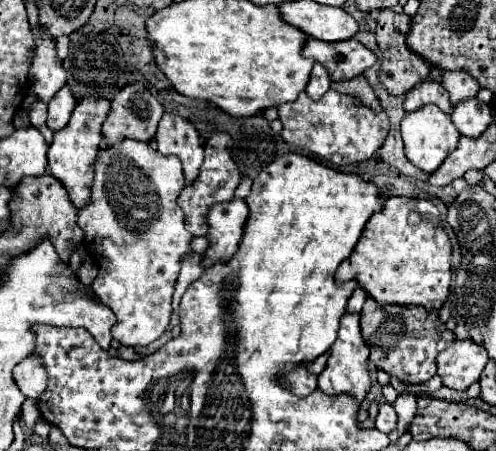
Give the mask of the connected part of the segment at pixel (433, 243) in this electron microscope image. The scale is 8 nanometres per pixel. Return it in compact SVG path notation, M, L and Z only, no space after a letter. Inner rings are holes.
M387 198L383 210L373 214L347 262L335 274L335 284L357 280L377 304L441 308L451 282L451 244L439 224L439 210L429 200ZM411 218L419 218L413 222Z

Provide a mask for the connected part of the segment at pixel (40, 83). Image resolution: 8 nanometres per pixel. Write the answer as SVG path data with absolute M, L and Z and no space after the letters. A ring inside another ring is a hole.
M37 38L29 80L31 88L45 104L51 102L51 98L55 98L55 94L67 84L67 72L55 56L55 40Z

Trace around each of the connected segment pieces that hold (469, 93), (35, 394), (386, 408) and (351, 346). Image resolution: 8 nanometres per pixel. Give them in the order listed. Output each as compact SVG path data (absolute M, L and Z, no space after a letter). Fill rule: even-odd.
M451 72L451 74L443 74L443 88L449 92L449 100L453 106L457 106L463 100L475 98L479 92L479 84L475 82L475 78L471 78L469 74L459 72Z
M35 356L25 358L15 366L13 378L15 378L15 384L19 386L19 390L25 394L25 398L31 398L31 400L37 400L47 386L45 370L43 370L39 358L35 358Z
M383 404L379 408L377 420L375 420L375 428L383 430L385 434L389 434L389 432L393 432L397 428L397 412L393 410L391 404Z
M345 314L341 318L341 328L337 334L335 344L331 346L331 356L329 362L323 370L323 374L319 374L319 390L323 390L329 396L339 396L339 394L347 394L353 396L359 404L367 398L369 388L371 388L371 378L369 378L369 370L367 370L367 358L369 358L369 350L367 344L361 338L361 330L359 330L359 314Z

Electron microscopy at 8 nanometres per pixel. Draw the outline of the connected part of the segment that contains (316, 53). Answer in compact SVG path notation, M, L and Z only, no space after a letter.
M307 36L303 44L303 56L323 64L325 70L329 72L329 78L335 82L351 80L377 62L377 56L355 38L339 42L323 42Z

